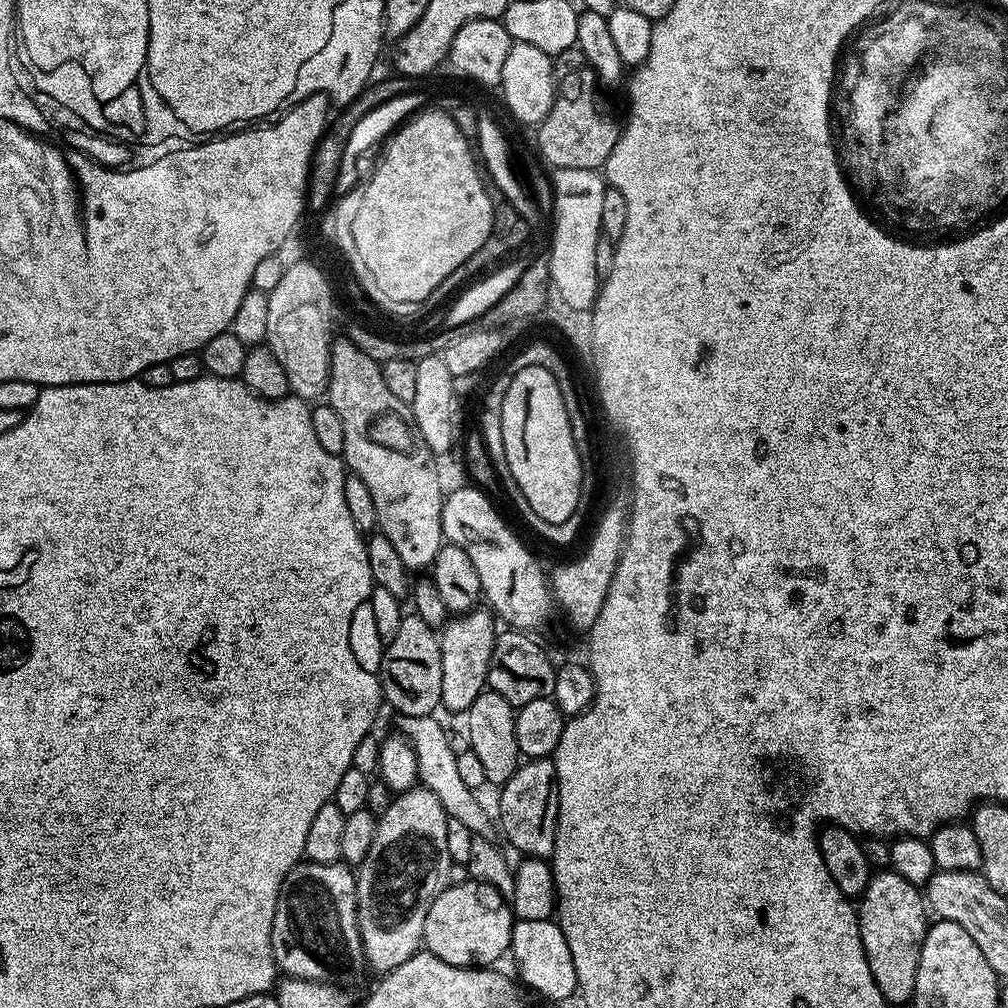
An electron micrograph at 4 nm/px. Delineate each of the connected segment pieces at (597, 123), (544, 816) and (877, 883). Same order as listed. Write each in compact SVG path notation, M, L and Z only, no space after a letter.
M580 47L568 48L554 60L554 79L556 81L556 97L546 114L546 118L535 129L536 148L542 159L548 163L549 169L565 168L566 170L600 170L610 158L610 150L614 150L616 139L621 129L616 128L612 116L600 105L600 92L596 89L598 77Z
M551 759L528 760L499 789L500 828L525 857L551 857L558 822L558 774Z
M880 870L868 881L864 895L858 900L858 919L860 922L860 937L866 954L866 962L870 962L870 974L874 974L874 982L878 990L882 990L889 1005L908 1004L914 994L918 962L922 954L924 939L930 927L929 909L925 897L917 885L906 882L897 872Z

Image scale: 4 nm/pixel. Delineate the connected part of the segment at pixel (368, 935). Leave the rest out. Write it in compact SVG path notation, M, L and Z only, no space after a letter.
M417 786L410 792L397 795L393 799L392 805L386 810L384 815L380 816L376 821L376 833L374 834L374 843L370 846L370 854L366 854L366 858L356 869L356 913L358 914L358 924L360 927L360 937L364 943L364 954L369 965L372 964L377 968L380 974L389 972L391 968L397 968L402 962L406 962L406 958L410 958L421 947L423 941L423 926L426 923L426 914L430 910L431 903L438 898L441 891L449 886L448 871L453 861L446 846L446 828L448 815L444 812L442 803L438 798L426 787Z

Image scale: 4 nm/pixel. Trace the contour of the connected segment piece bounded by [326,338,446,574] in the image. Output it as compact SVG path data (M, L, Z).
M347 338L332 341L326 400L336 411L338 418L342 418L342 430L346 433L342 459L347 471L360 478L369 487L370 495L374 498L379 535L390 538L394 550L398 550L398 558L402 558L409 573L420 574L416 572L423 568L424 571L431 569L434 558L438 558L438 550L446 543L442 526L446 493L438 486L434 454L428 449L418 430L410 405L402 402L386 387L383 367L374 358L370 358L370 354L362 354L362 350L358 350L358 346L354 346L354 342Z

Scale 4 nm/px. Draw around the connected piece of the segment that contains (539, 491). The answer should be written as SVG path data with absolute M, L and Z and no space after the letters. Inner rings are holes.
M528 365L511 373L506 394L502 398L502 446L506 454L506 463L510 465L510 474L518 482L524 498L530 502L534 514L546 522L566 522L571 515L579 513L580 496L584 492L583 462L571 433L570 417L562 400L562 392L554 374L542 366Z

